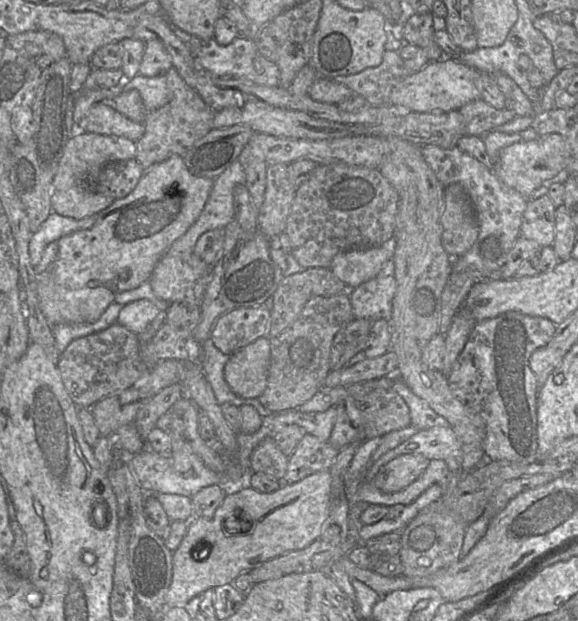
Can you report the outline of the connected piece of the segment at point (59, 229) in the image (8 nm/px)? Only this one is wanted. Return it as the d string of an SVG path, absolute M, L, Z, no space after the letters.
M51 211L29 241L29 254L33 267L40 262L43 251L49 243L58 241L61 237L73 232L89 229L95 221L96 215L77 220Z

